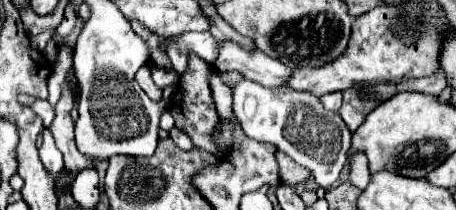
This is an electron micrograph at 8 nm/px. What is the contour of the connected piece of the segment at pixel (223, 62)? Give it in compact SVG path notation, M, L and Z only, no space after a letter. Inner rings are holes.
M232 40L218 42L218 58L214 60L214 66L220 72L238 72L266 88L284 86L290 72L290 68L280 64L280 60L274 60L256 48L246 50Z

